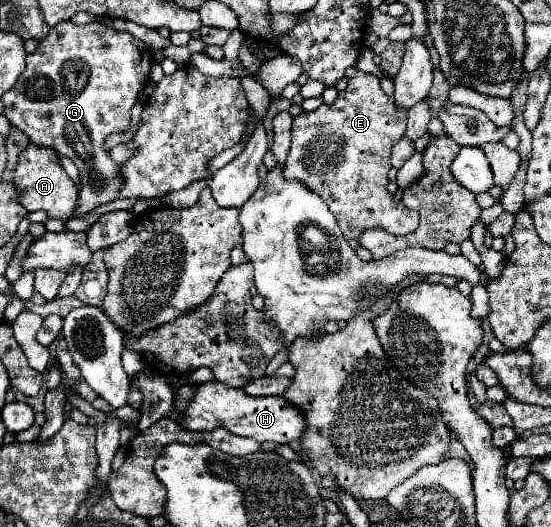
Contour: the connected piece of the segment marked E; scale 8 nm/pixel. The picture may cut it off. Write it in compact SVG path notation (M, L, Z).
M356 72L350 86L338 92L334 104L322 104L314 112L302 112L292 122L292 148L284 164L284 178L296 178L316 192L330 208L346 240L356 240L368 228L384 228L394 236L416 230L420 216L388 194L390 150L406 132L406 110L398 110L394 98L384 94L378 78Z

